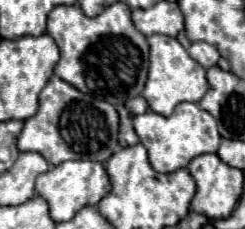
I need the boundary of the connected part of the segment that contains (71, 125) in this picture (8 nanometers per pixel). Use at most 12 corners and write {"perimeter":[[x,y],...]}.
{"perimeter":[[60,77],[24,121],[20,151],[106,163],[118,113]]}

